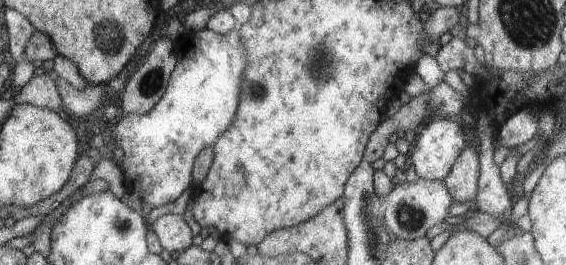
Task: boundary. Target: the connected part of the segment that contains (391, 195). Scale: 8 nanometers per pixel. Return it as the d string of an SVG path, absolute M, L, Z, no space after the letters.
M418 177L414 183L406 180L402 183L395 181L391 191L384 197L386 210L383 218L388 231L402 240L422 238L434 225L441 223L448 215L448 208L453 198L442 180L424 180Z

